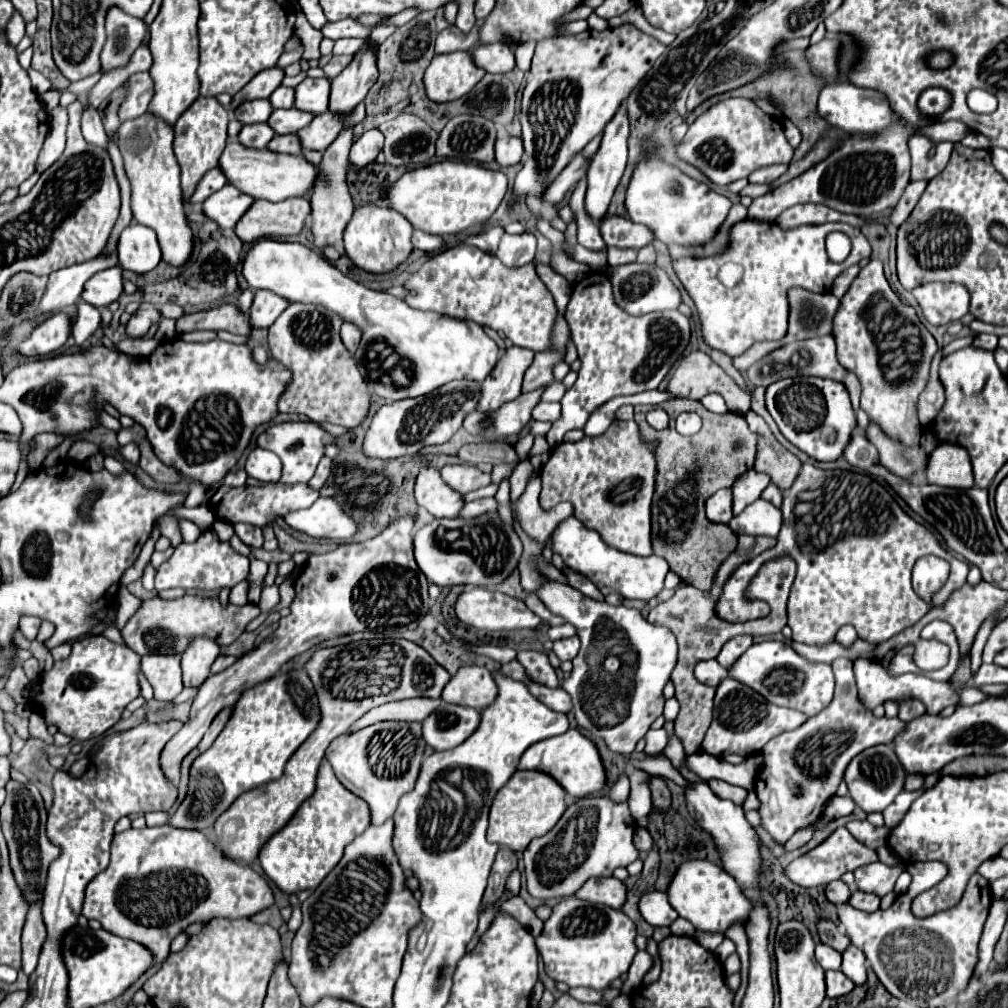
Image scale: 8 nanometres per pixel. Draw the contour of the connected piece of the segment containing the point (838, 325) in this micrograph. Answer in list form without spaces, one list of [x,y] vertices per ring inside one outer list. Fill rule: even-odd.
[[[870,259],[854,279],[842,299],[842,309],[834,319],[834,339],[838,345],[838,361],[856,373],[862,383],[862,409],[868,417],[880,417],[880,425],[888,425],[888,433],[896,433],[896,441],[908,441],[908,447],[920,445],[922,425],[916,403],[926,389],[930,363],[938,349],[936,339],[918,321],[914,307],[904,305],[890,289],[882,263]]]

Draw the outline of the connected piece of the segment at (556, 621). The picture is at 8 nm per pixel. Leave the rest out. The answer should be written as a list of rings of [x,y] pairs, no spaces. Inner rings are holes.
[[[528,593],[527,597],[524,600],[528,609],[530,609],[534,614],[542,619],[542,621],[547,621],[550,623],[550,626],[559,626],[564,624],[566,621],[561,617],[554,616],[548,608],[532,593]]]

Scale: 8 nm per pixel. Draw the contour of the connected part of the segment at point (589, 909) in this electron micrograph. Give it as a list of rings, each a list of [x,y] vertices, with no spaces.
[[[566,897],[552,909],[542,935],[536,937],[536,947],[542,955],[548,977],[554,981],[564,981],[568,987],[604,991],[614,979],[628,971],[638,953],[636,935],[634,921],[622,911],[598,903],[586,903],[578,897]]]

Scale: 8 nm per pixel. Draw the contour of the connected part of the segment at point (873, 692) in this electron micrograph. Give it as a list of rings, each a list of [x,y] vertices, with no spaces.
[[[856,659],[854,661],[854,675],[856,675],[856,685],[858,685],[858,699],[866,709],[874,709],[876,705],[882,705],[886,699],[920,699],[926,705],[926,711],[930,715],[938,715],[944,707],[956,705],[958,703],[958,693],[950,689],[948,683],[938,683],[930,681],[924,675],[900,675],[900,677],[890,677],[886,669],[872,659]]]

